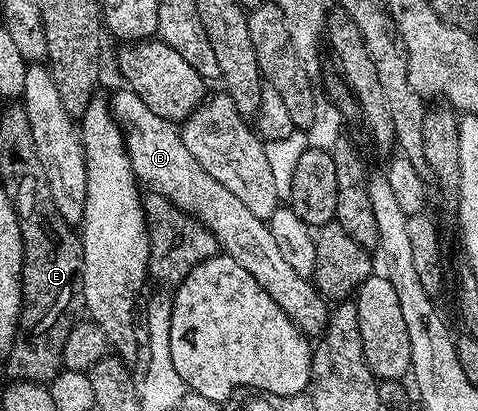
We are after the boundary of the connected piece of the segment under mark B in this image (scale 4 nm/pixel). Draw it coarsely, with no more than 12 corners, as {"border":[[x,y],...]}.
{"border":[[131,89],[110,98],[136,182],[197,218],[305,335],[328,302],[270,224]]}

